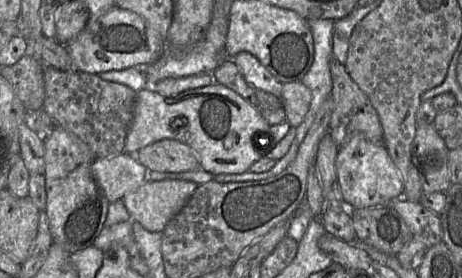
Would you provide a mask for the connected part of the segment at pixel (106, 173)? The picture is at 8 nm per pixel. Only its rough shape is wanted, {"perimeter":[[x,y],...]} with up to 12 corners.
{"perimeter":[[125,152],[97,159],[91,174],[110,203],[150,171]]}

